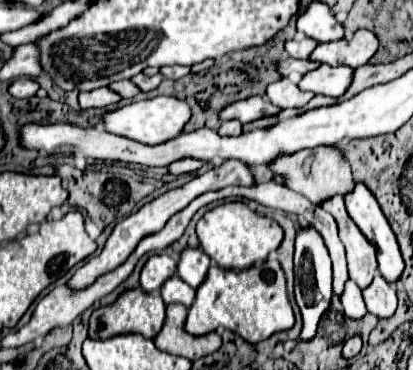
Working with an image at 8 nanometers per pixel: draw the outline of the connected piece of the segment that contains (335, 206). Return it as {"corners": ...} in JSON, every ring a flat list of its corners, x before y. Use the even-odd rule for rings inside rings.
{"corners":[[332,197,330,201,322,203,322,209,328,211,338,223,340,241,346,247,348,259,348,275,360,287,366,289,376,275,376,249,366,237,358,231,354,221,348,217,344,207,344,197]]}

